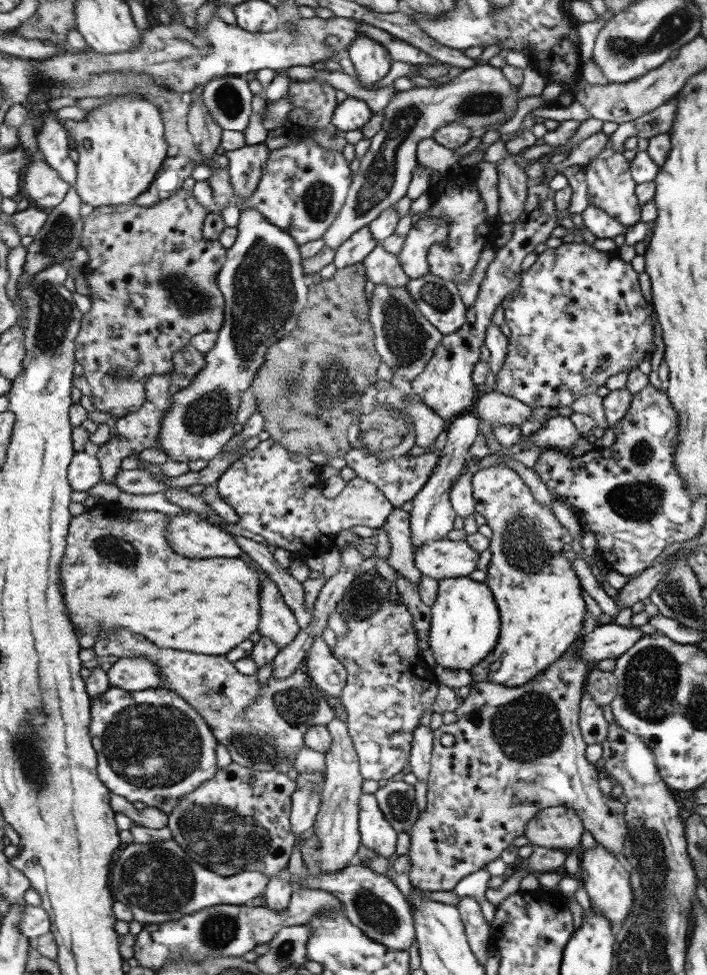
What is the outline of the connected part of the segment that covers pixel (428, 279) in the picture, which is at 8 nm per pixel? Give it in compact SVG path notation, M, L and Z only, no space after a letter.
M427 273L420 278L412 279L406 286L411 291L412 297L419 305L421 312L444 334L457 332L467 320L468 306L464 303L458 284L444 280L440 276Z

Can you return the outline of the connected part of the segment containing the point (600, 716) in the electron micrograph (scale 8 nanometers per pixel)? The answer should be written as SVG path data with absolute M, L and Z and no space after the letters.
M586 692L581 708L581 728L585 735L585 742L589 745L603 744L608 740L611 725L605 720L603 706L593 698L591 693Z

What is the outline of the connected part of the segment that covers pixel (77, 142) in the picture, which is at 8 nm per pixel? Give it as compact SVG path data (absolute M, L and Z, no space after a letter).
M115 96L107 99L102 105L88 112L81 121L64 122L68 134L72 137L72 145L79 154L77 192L82 201L95 207L103 205L133 205L140 194L147 193L156 180L157 173L167 160L169 142L164 125L162 108L141 97Z

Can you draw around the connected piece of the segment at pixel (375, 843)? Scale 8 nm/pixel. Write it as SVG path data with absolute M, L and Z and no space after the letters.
M373 793L361 795L360 831L362 844L375 854L388 857L397 850L398 832L387 820L378 803L378 798Z

